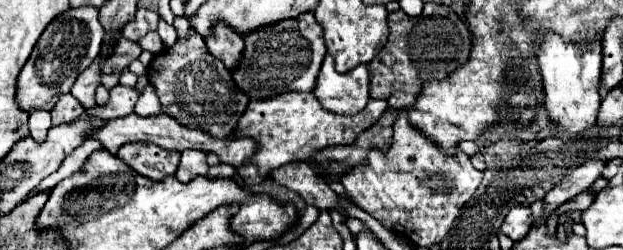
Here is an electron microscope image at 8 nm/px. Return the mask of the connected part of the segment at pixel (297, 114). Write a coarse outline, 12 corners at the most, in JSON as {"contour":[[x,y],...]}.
{"contour":[[314,93],[252,99],[234,137],[260,149],[238,175],[258,183],[284,163],[352,145],[386,109],[324,111]]}

